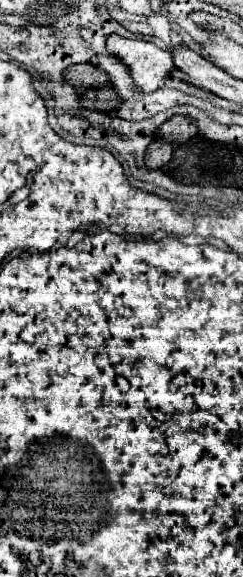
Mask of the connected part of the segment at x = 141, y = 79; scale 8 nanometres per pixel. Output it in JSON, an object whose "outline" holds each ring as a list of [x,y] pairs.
{"outline":[[[110,34],[106,42],[108,52],[120,56],[132,72],[134,84],[142,92],[154,92],[164,84],[164,80],[174,70],[174,62],[168,50],[160,50],[152,42],[124,38],[120,34]]]}

